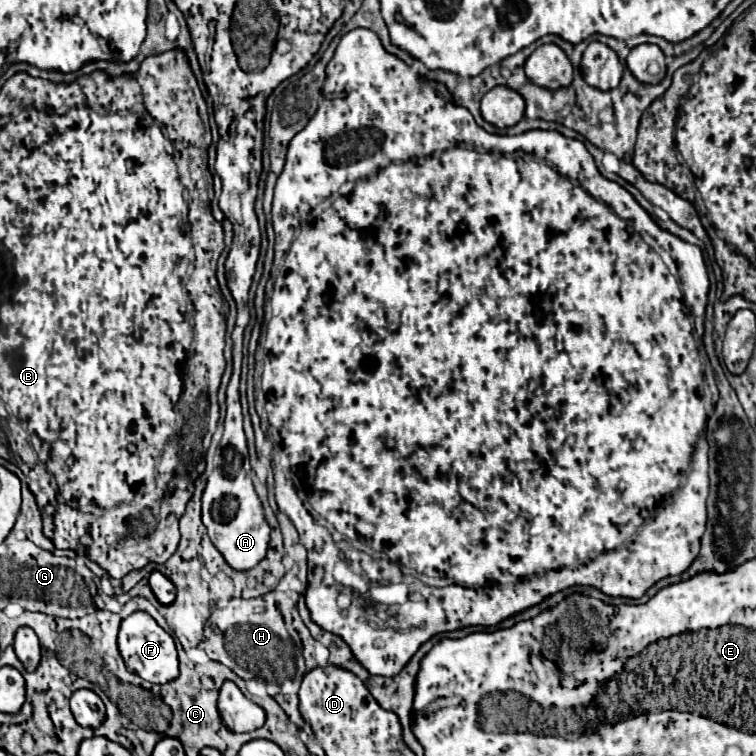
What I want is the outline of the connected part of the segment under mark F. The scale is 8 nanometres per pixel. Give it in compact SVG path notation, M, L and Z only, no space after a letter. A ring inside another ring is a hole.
M134 611L120 623L118 649L130 673L140 675L150 683L168 683L178 677L178 655L170 633L166 633L148 613Z

